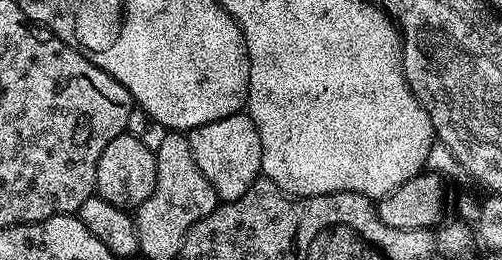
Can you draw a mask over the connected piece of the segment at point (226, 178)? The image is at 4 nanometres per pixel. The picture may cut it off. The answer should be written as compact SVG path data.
M236 114L221 118L217 122L190 129L186 137L189 150L193 150L193 162L197 162L197 170L205 174L220 201L241 198L241 194L245 194L245 190L249 190L249 186L253 186L253 182L260 179L263 171L261 134L257 134L257 126L250 116Z

